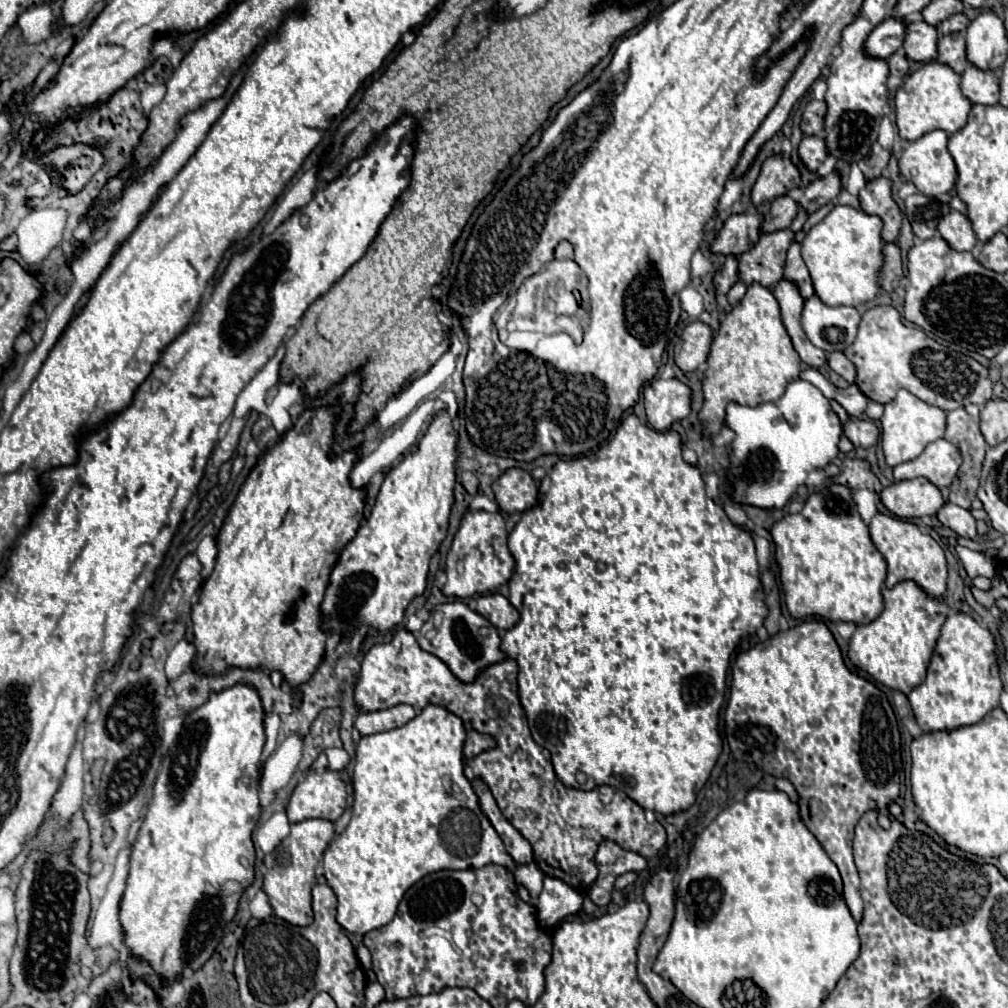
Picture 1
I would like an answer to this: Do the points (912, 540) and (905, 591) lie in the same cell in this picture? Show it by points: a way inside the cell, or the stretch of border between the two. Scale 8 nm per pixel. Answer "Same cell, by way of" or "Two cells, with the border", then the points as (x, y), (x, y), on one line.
Two cells, with the border (885, 586), (893, 588), (893, 586), (897, 585), (897, 582), (913, 579), (929, 596), (942, 598)

